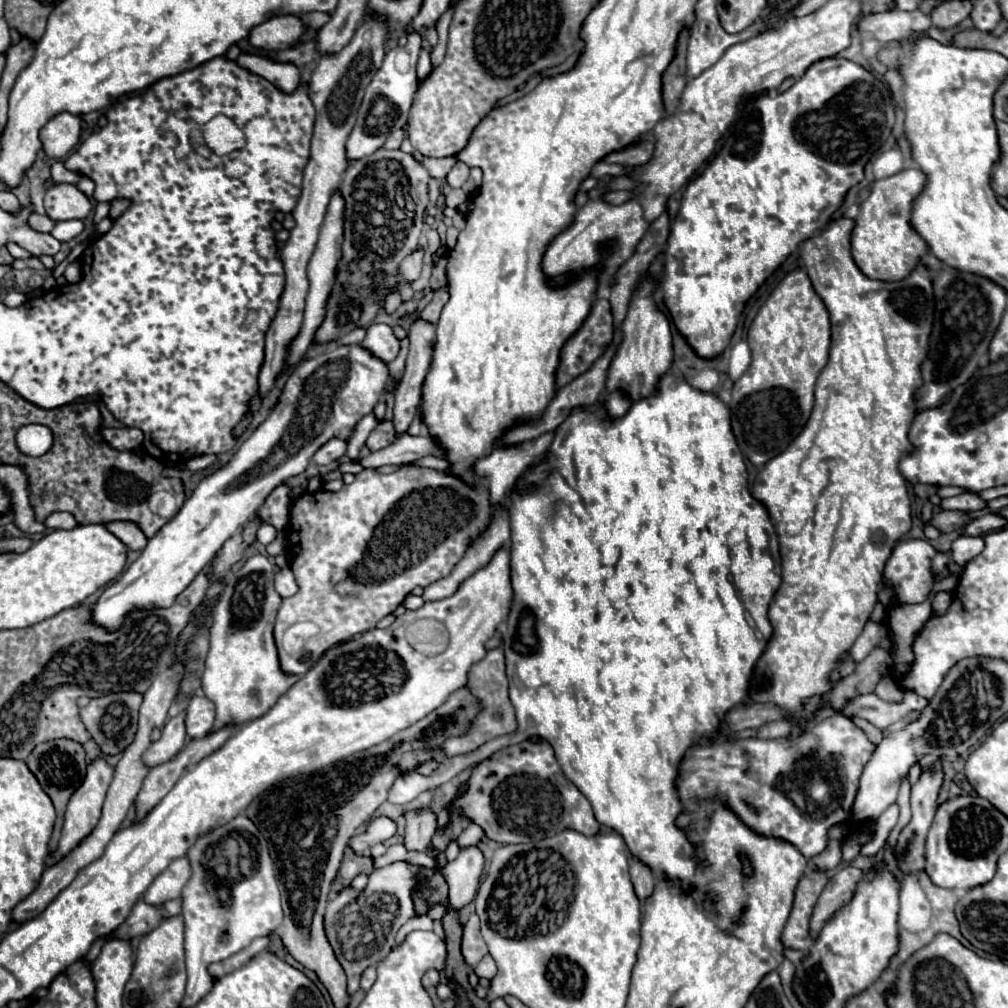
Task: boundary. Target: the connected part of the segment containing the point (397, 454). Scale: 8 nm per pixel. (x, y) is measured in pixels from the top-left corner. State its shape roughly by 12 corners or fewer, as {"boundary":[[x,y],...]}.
{"boundary":[[429,435],[397,437],[359,459],[365,469],[443,457]]}

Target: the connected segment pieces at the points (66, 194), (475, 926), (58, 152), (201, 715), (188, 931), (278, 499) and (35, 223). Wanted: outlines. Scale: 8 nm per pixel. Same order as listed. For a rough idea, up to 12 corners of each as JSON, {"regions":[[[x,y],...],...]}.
{"regions":[[[53,185],[45,211],[53,221],[87,219],[91,201],[75,185]],[[479,917],[463,925],[461,951],[475,967],[487,955]],[[59,113],[41,129],[43,151],[65,157],[81,137],[81,117]],[[207,697],[187,703],[187,735],[207,737],[215,725],[215,705]],[[263,839],[253,875],[227,887],[189,849],[185,885],[187,991],[213,987],[207,965],[281,923],[275,865]],[[279,485],[257,513],[263,523],[285,529],[291,507],[289,487]],[[33,213],[29,225],[35,231],[51,233],[55,223],[47,215]]]}

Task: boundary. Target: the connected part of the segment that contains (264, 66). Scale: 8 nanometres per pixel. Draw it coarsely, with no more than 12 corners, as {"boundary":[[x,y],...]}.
{"boundary":[[239,55],[237,63],[265,77],[283,93],[301,83],[293,63],[267,57]]}

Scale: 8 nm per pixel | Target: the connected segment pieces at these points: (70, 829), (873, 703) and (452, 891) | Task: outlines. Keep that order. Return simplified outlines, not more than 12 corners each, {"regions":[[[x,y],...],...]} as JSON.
{"regions":[[[89,763],[71,795],[57,853],[65,857],[99,821],[113,767]],[[915,693],[903,701],[857,697],[843,713],[867,719],[877,729],[919,713],[929,701]],[[461,849],[447,863],[449,905],[461,911],[475,899],[483,855]]]}

